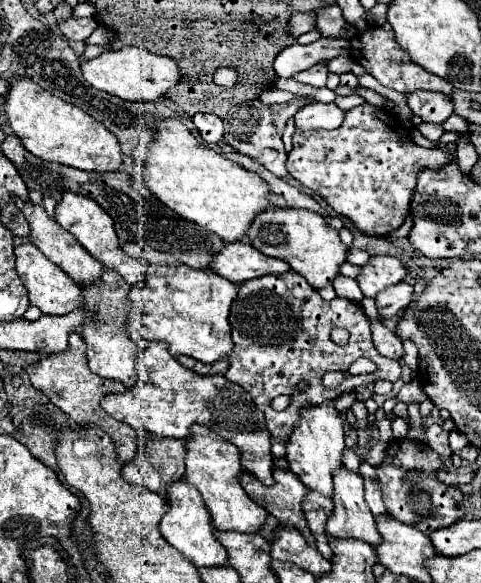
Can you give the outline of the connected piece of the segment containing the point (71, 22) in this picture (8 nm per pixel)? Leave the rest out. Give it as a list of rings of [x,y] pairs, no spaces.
[[[71,17],[67,21],[61,21],[59,23],[59,29],[61,33],[71,39],[71,41],[87,41],[87,37],[97,29],[97,21],[93,17],[89,19],[77,19],[77,17]]]

